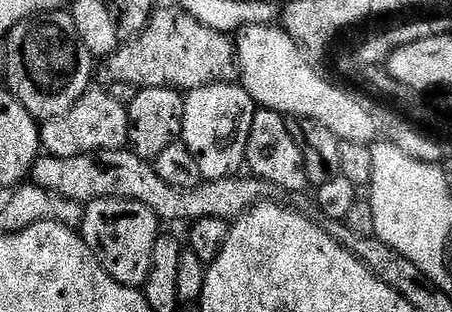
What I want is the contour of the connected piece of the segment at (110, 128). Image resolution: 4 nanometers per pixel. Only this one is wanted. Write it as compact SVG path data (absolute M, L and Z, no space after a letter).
M89 90L63 117L46 119L40 125L42 151L52 158L94 154L124 149L129 141L128 107L119 104L108 91Z

